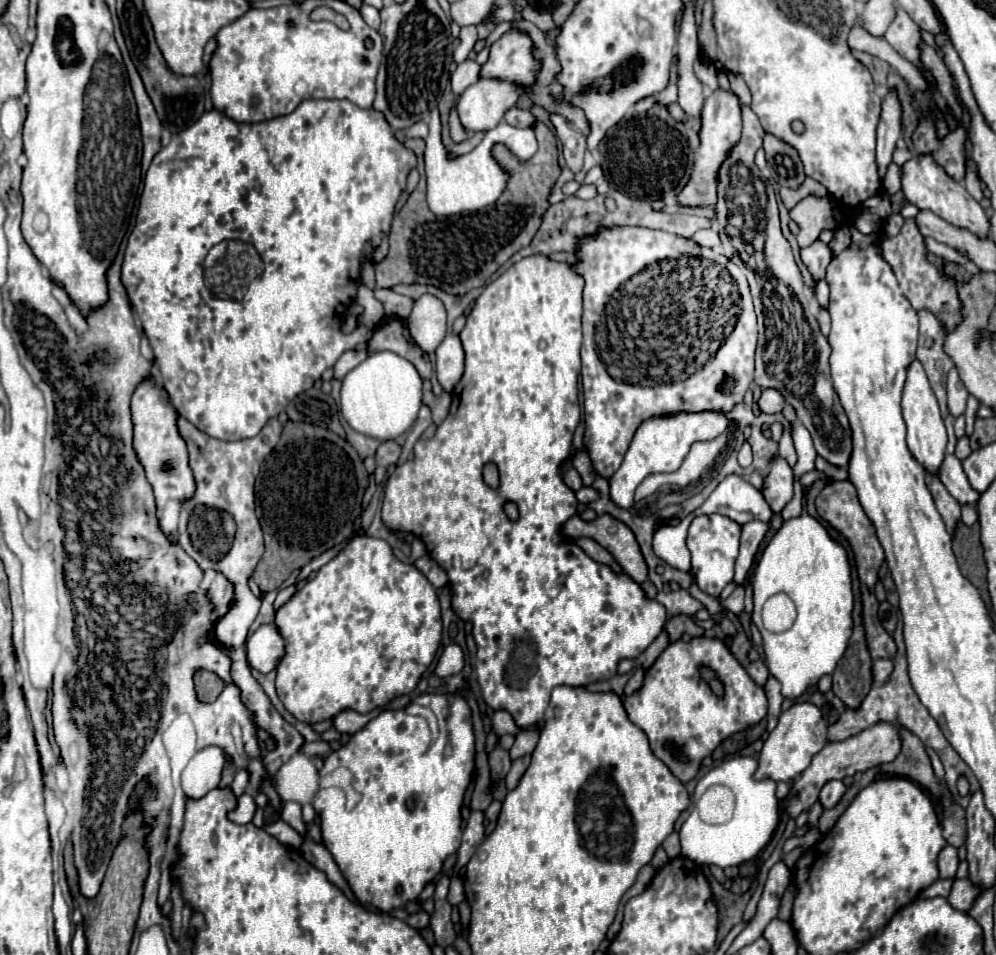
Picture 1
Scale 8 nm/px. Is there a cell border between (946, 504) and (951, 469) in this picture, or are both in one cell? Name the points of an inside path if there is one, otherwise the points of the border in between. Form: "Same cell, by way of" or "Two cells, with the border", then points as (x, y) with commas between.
Two cells, with the border (938, 476), (941, 483), (951, 494), (951, 497), (956, 499), (957, 503), (961, 506)

